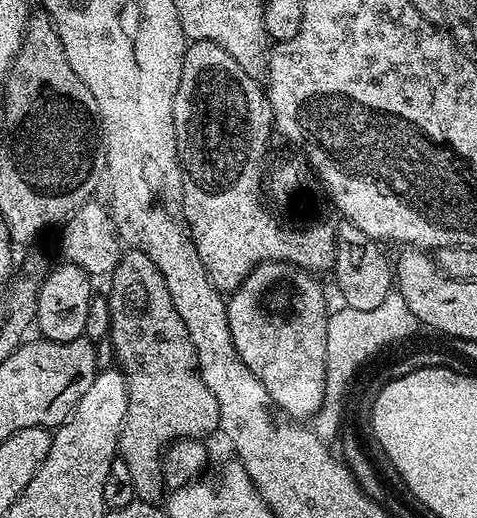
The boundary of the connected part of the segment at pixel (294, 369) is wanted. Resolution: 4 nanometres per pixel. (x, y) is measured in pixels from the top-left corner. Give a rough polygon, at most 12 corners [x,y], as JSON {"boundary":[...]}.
{"boundary":[[262,262],[229,295],[236,352],[275,406],[326,395],[326,294]]}

